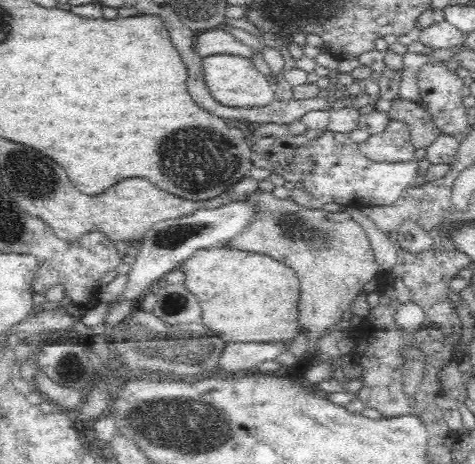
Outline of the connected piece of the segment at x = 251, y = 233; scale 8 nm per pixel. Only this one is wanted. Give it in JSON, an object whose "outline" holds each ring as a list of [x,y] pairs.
{"outline":[[[273,193],[256,194],[262,202],[264,213],[261,218],[253,221],[241,234],[230,238],[226,244],[237,250],[247,250],[268,254],[275,260],[285,262],[298,275],[300,281],[300,301],[298,304],[299,322],[307,328],[309,336],[308,351],[317,354],[317,338],[325,332],[338,329],[337,322],[343,319],[343,314],[349,312],[353,299],[362,293],[363,286],[380,272],[375,260],[374,250],[364,228],[346,212],[325,212],[325,210],[309,210],[300,202],[292,202],[289,198],[280,200]]]}

